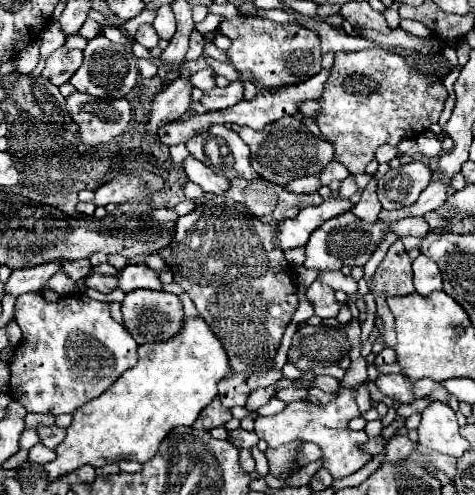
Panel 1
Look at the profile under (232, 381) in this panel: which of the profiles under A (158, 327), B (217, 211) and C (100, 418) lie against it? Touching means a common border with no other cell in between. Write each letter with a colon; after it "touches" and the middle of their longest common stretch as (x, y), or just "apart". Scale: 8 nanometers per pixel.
A: apart
B: touches (240, 371)
C: touches (219, 381)

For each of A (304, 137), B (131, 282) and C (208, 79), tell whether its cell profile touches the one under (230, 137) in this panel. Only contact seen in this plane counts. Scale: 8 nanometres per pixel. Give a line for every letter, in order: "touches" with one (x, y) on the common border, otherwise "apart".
A: touches (249, 155)
B: apart
C: apart

